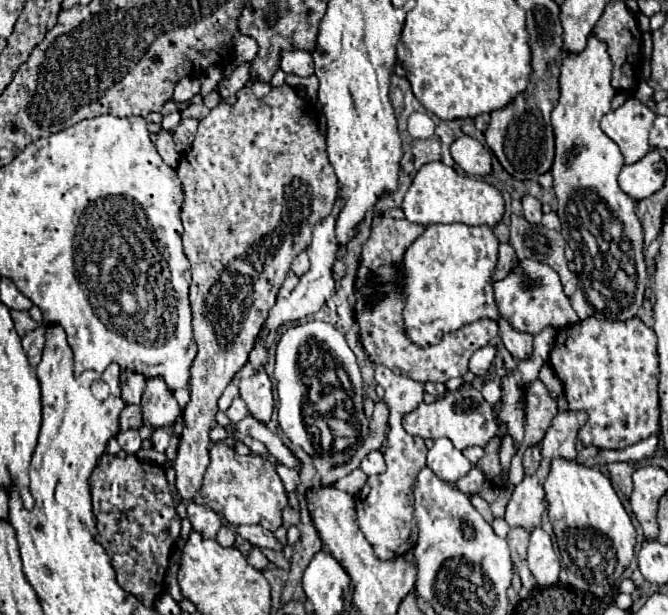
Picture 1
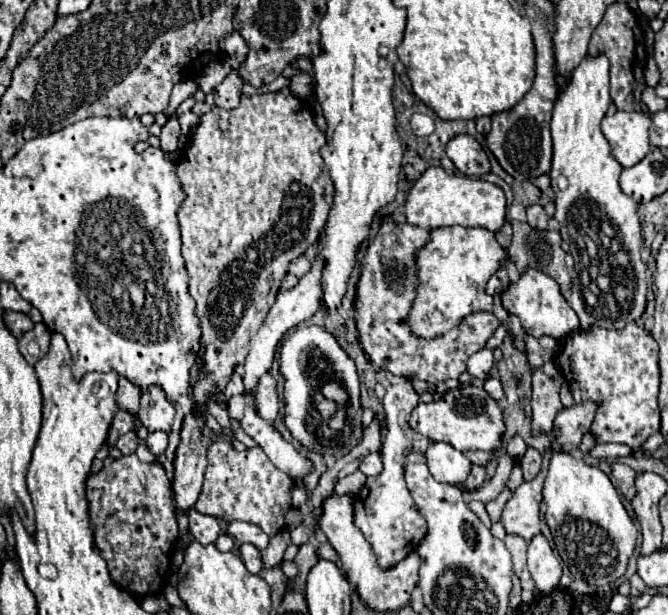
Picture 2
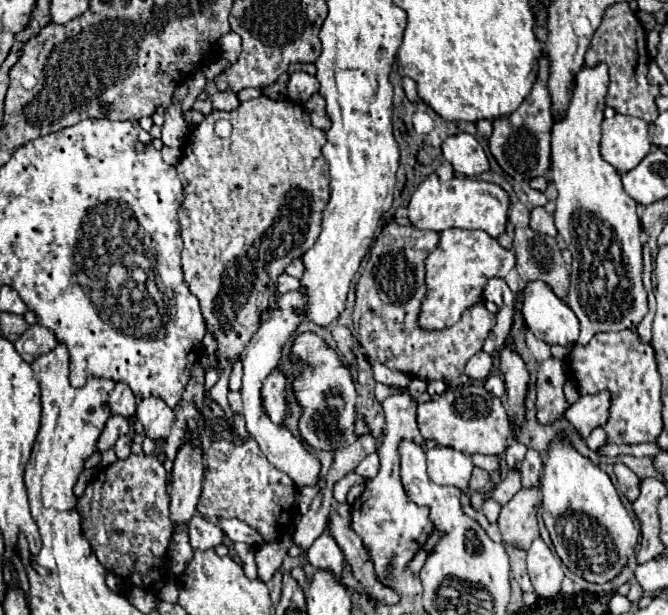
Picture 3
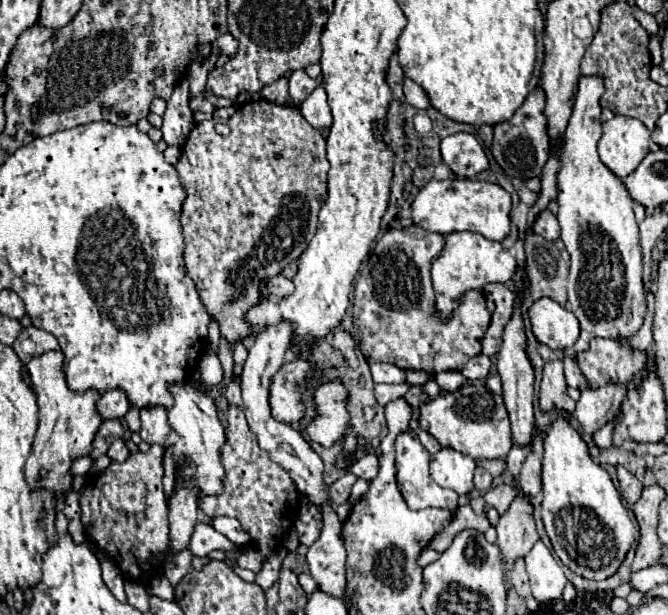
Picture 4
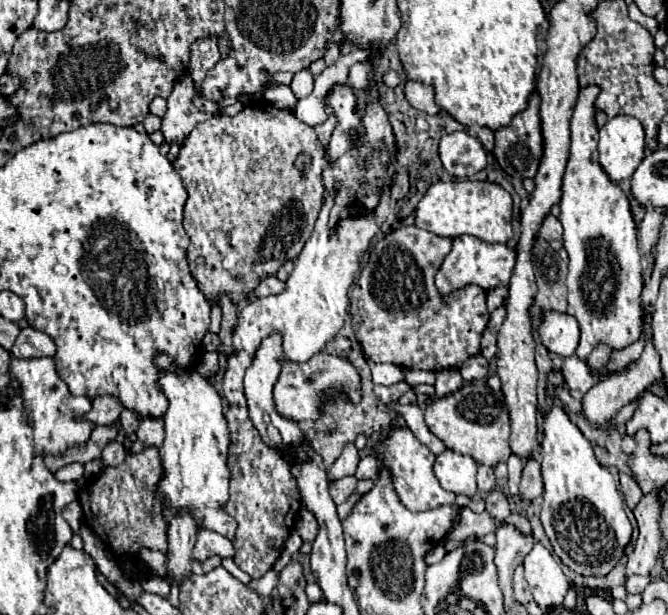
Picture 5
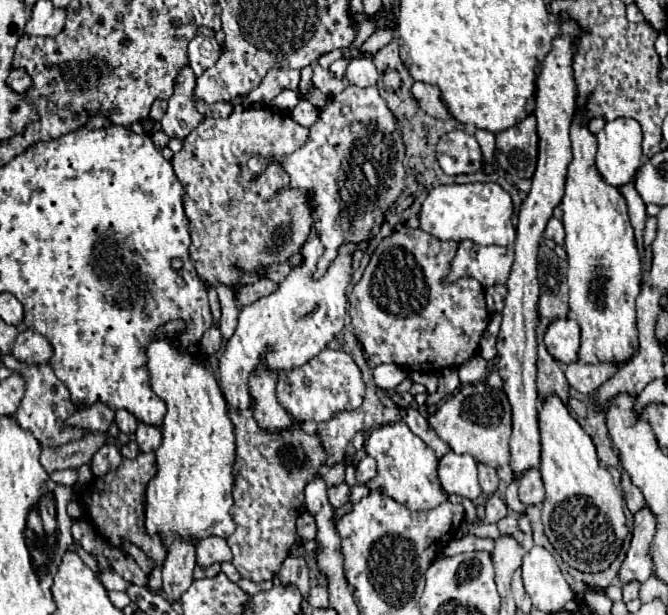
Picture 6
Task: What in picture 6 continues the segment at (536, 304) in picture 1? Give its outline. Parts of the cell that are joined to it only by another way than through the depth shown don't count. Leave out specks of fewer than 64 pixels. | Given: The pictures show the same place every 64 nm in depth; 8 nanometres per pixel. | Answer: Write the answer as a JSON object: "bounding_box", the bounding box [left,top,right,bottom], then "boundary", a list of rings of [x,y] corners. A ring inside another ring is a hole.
{"bounding_box":[544,318,580,364],"boundary":[[[556,318],[550,322],[544,334],[546,350],[560,362],[570,364],[578,360],[580,348],[580,328],[576,320],[570,318]]]}

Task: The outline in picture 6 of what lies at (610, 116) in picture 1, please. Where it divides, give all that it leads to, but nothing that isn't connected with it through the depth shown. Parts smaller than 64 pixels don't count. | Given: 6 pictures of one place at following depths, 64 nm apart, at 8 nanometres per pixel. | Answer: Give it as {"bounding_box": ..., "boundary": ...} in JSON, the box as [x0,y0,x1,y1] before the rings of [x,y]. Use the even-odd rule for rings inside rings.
{"bounding_box":[596,118,644,188],"boundary":[[[618,118],[606,122],[606,126],[596,134],[596,138],[596,166],[600,176],[616,188],[628,184],[636,176],[644,160],[640,124],[634,118]]]}

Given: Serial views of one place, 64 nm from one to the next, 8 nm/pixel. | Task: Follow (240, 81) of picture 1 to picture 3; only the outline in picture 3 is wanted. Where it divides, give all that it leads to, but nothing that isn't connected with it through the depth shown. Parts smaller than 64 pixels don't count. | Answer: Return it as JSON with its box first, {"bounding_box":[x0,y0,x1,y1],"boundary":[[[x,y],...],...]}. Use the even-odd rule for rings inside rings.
{"bounding_box":[212,88,238,110],"boundary":[[[226,88],[226,90],[216,90],[212,96],[212,108],[214,110],[234,110],[238,106],[238,96],[234,90]]]}

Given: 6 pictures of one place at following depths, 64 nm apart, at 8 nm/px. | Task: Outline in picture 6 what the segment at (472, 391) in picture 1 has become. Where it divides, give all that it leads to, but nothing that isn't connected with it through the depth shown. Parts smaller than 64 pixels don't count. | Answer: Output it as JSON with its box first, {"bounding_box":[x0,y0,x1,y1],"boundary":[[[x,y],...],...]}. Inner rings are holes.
{"bounding_box":[428,382,510,468],"boundary":[[[476,382],[462,384],[452,396],[448,396],[436,412],[428,416],[428,424],[456,454],[470,454],[476,462],[498,468],[510,462],[510,414],[510,404],[502,390],[490,388],[486,382]]]}

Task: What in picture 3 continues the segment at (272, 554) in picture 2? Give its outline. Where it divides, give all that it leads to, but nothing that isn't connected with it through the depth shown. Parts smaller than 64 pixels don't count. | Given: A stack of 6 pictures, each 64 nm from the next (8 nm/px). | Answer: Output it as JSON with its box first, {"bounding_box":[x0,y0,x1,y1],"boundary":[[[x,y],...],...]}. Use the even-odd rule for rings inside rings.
{"bounding_box":[256,536,292,582],"boundary":[[[282,536],[270,544],[264,544],[258,548],[256,552],[256,564],[258,564],[258,578],[268,582],[272,578],[272,574],[280,568],[288,548],[292,546],[292,538],[290,536]]]}

